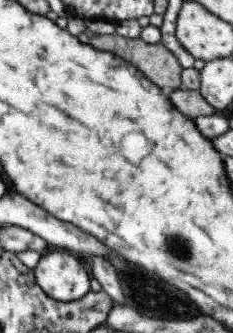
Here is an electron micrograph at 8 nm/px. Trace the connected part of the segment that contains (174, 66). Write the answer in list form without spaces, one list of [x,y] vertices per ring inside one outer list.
[[[120,34],[97,35],[89,45],[125,59],[136,66],[163,94],[169,95],[181,86],[182,66],[165,46],[147,44],[140,39],[127,39]]]

